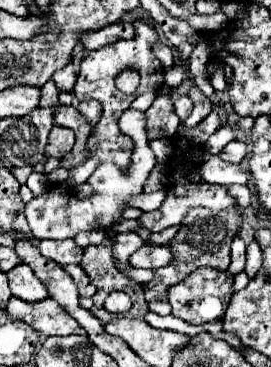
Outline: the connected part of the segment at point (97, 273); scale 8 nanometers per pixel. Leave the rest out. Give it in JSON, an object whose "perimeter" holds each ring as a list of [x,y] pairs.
{"perimeter":[[[103,242],[99,246],[87,246],[83,260],[81,260],[81,268],[87,272],[87,276],[91,278],[91,282],[97,286],[97,292],[93,296],[93,308],[91,312],[103,322],[107,324],[111,318],[115,318],[117,314],[111,314],[105,310],[103,302],[105,298],[113,292],[113,290],[123,290],[125,294],[129,294],[133,306],[129,312],[125,312],[127,318],[145,318],[145,314],[149,312],[149,306],[145,302],[143,296],[143,286],[129,280],[125,274],[121,274],[115,268],[113,256],[111,256],[111,242]]]}

